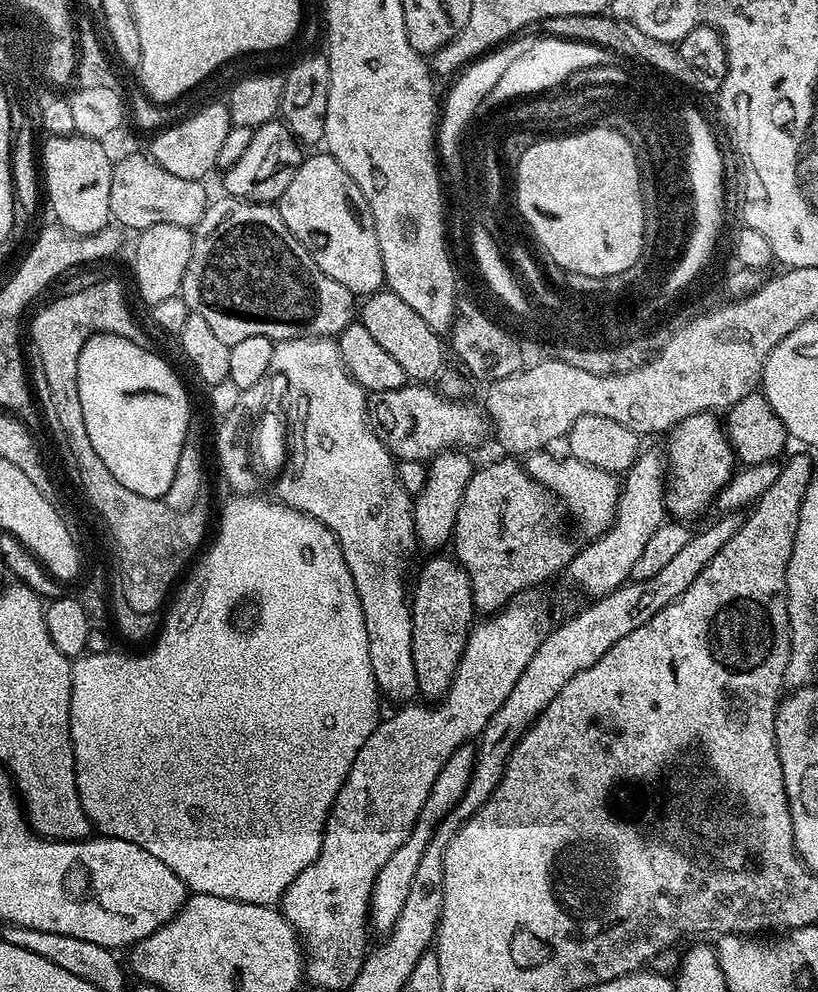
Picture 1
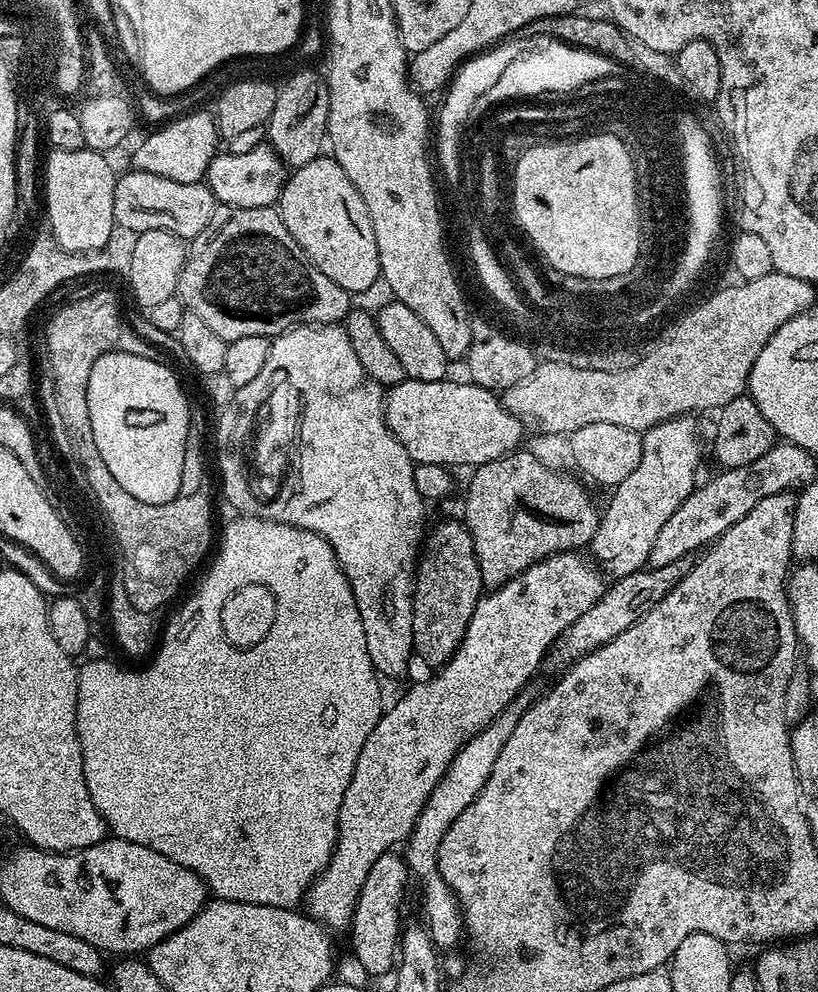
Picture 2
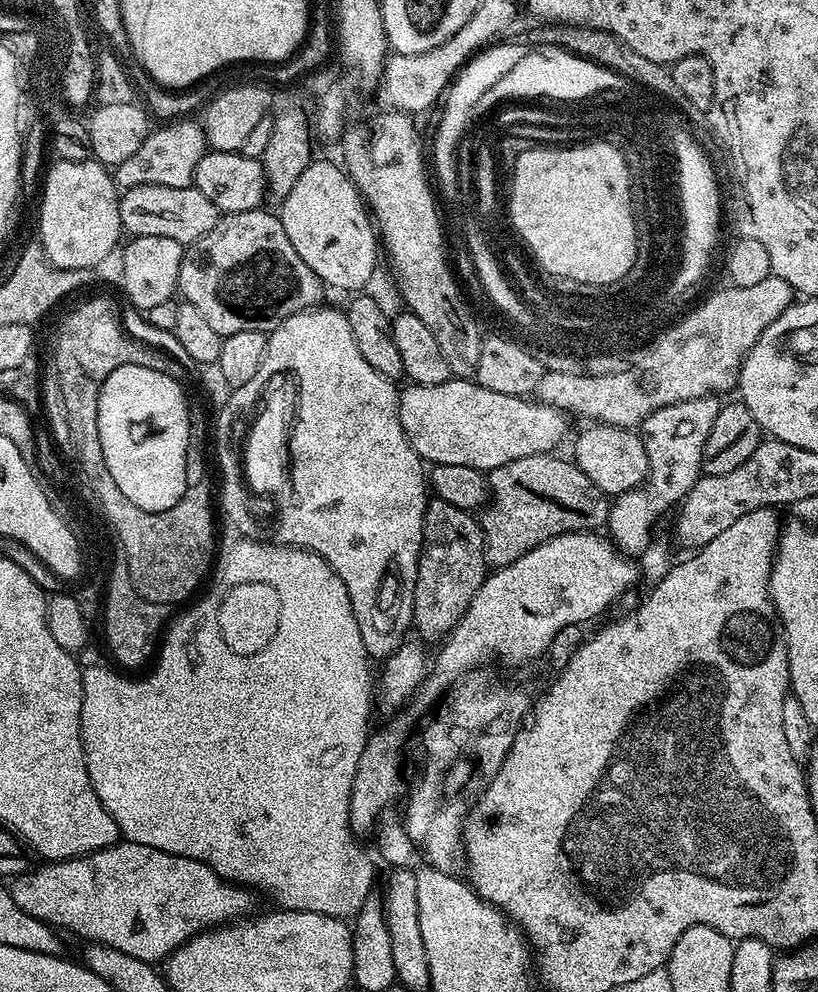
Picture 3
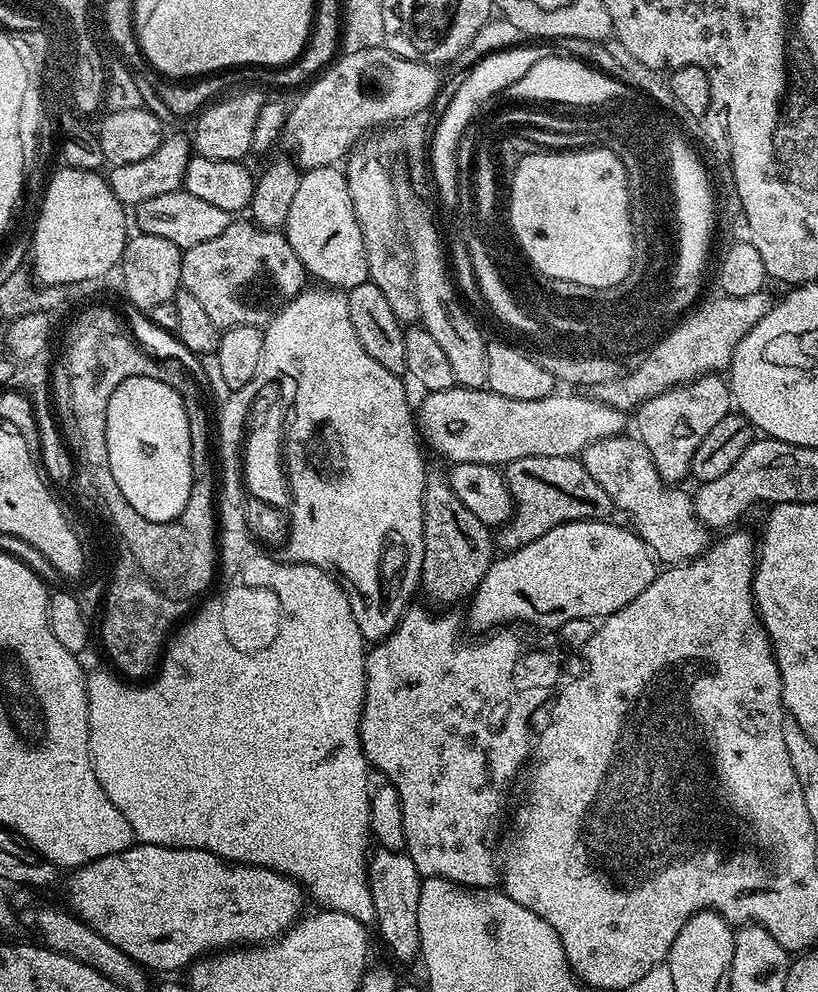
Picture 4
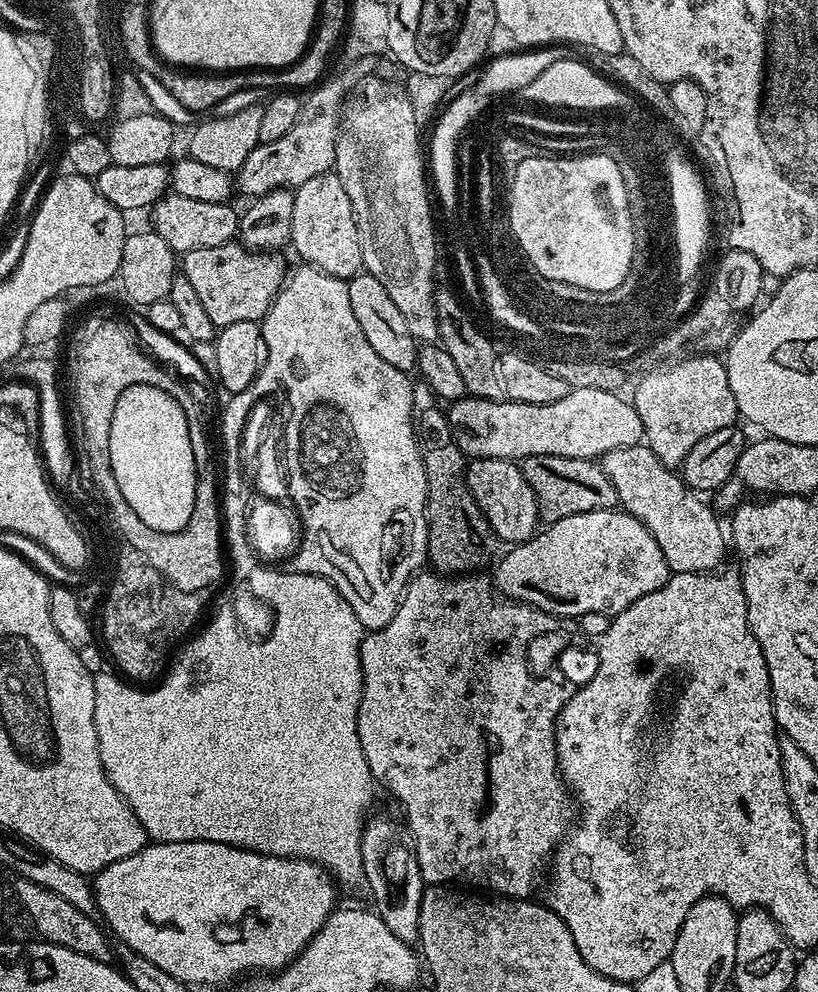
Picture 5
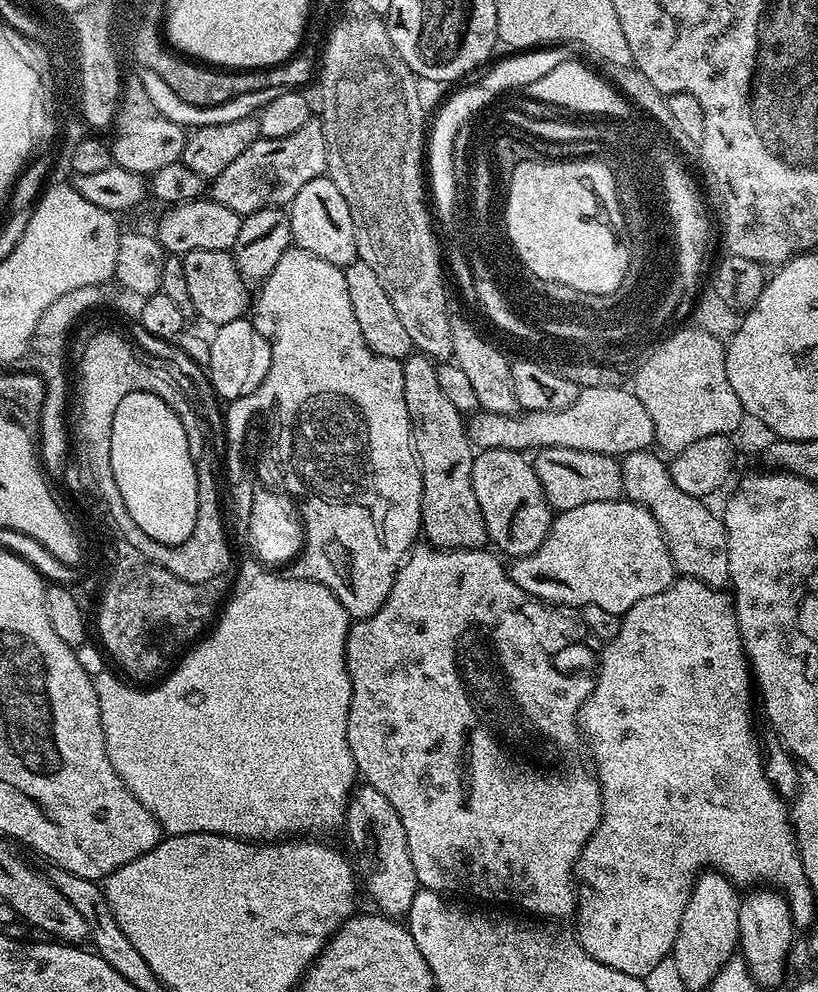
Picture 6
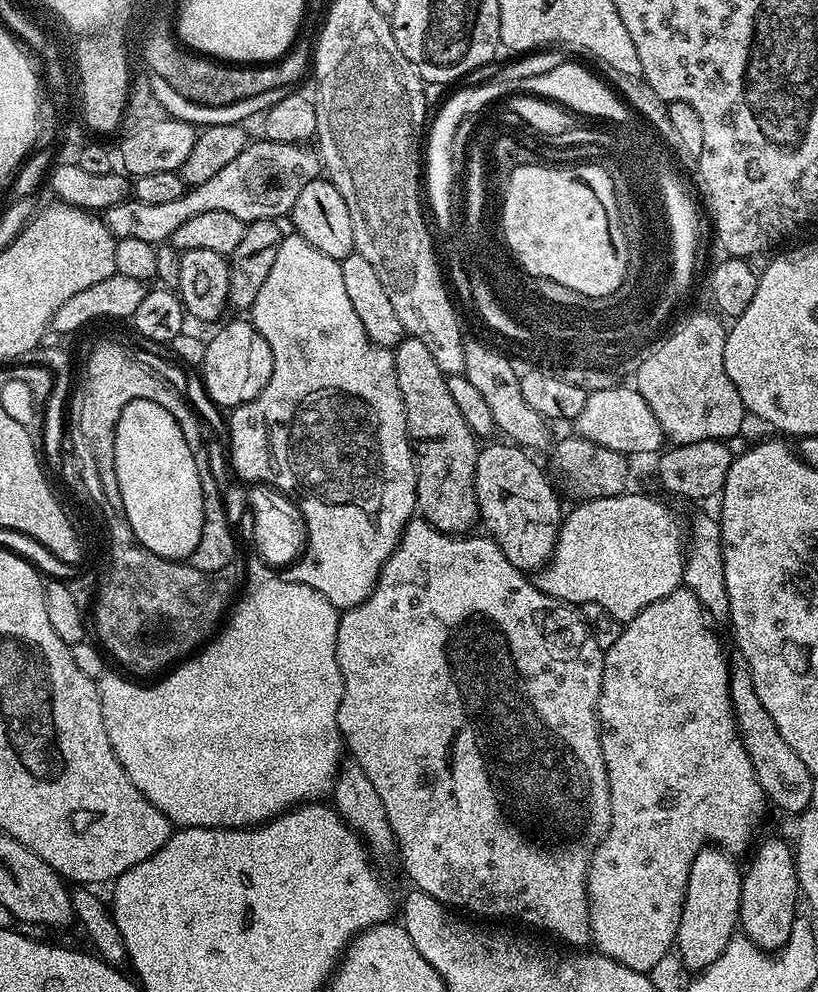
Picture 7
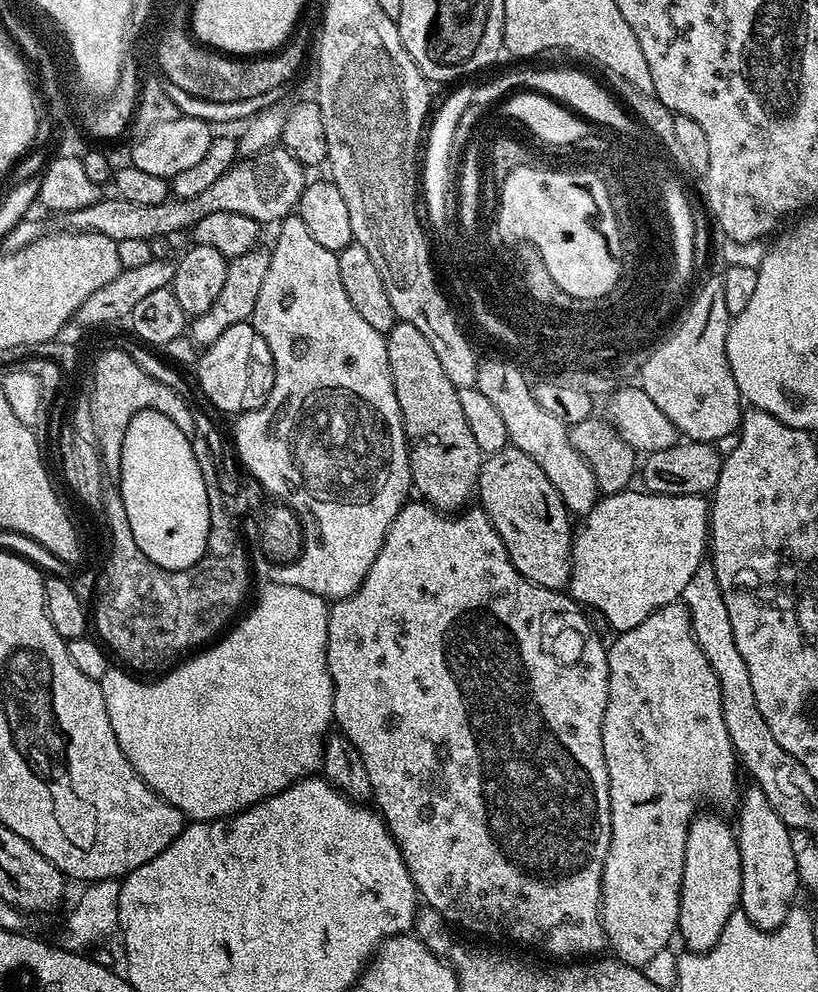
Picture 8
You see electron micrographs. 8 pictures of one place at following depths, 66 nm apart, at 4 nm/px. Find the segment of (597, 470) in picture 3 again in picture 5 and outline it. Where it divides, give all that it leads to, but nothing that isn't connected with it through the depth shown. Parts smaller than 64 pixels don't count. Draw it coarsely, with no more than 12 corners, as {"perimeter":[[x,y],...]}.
{"perimeter":[[641,442],[602,467],[672,574],[712,574],[726,532]]}

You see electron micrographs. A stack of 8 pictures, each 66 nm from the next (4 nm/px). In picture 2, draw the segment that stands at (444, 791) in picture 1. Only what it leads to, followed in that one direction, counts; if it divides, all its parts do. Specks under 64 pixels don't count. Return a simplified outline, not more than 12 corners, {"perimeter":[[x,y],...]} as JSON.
{"perimeter":[[395,851],[371,866],[348,934],[374,976],[395,967],[410,869]]}

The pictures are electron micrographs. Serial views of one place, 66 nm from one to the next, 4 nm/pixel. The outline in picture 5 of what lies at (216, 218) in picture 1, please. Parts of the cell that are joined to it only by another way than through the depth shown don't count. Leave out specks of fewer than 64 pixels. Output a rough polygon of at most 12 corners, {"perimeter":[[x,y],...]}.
{"perimeter":[[240,242],[183,253],[217,329],[260,322],[284,260]]}

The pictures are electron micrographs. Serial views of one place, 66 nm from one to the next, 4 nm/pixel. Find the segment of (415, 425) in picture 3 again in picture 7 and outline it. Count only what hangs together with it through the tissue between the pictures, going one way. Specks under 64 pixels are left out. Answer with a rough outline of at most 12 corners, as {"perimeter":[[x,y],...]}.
{"perimeter":[[632,386],[589,391],[574,428],[629,458],[659,453],[662,426]]}

